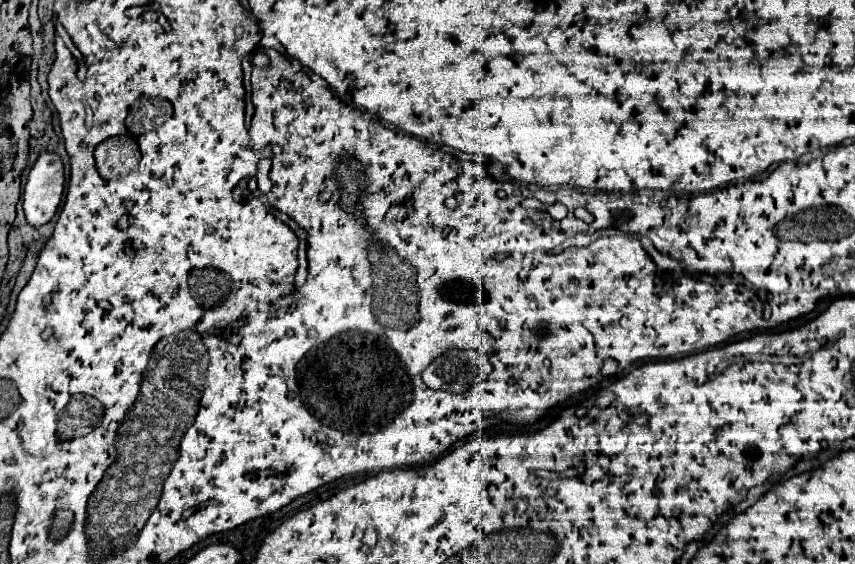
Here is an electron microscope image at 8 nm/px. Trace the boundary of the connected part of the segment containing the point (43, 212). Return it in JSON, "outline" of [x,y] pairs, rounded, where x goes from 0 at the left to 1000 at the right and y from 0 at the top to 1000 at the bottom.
{"outline":[[[50,270],[32,309],[27,333],[27,376],[36,401],[55,397],[71,358],[74,287],[67,273]]]}

